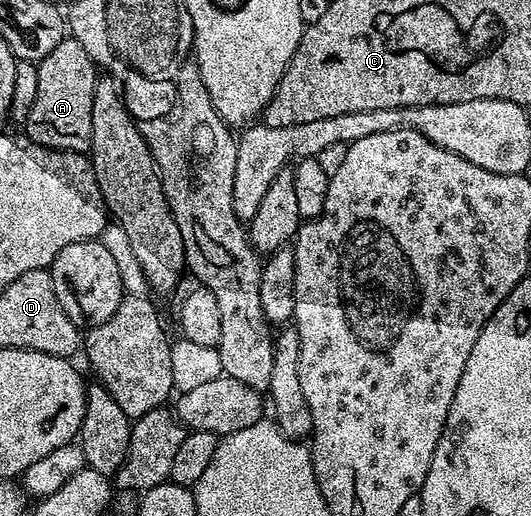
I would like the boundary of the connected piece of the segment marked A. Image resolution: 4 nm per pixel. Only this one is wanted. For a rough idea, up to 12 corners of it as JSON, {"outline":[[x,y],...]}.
{"outline":[[64,38],[37,61],[25,135],[90,151],[100,72]]}

